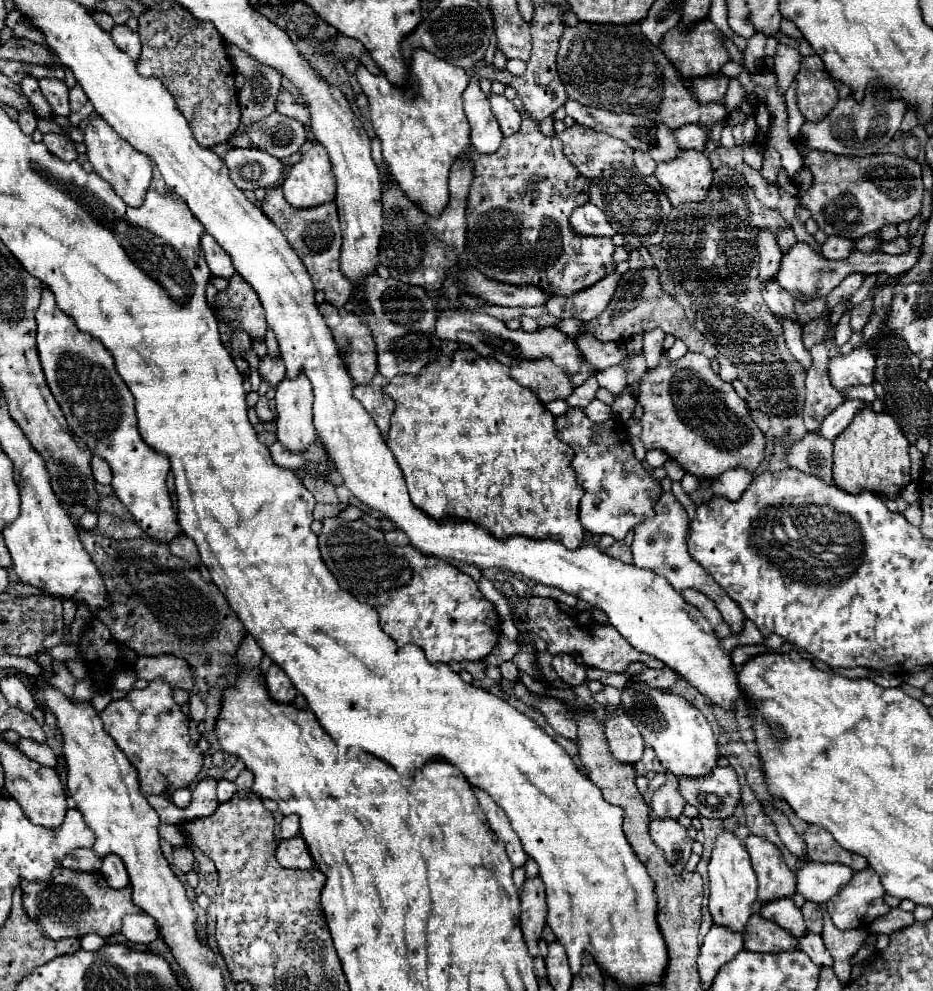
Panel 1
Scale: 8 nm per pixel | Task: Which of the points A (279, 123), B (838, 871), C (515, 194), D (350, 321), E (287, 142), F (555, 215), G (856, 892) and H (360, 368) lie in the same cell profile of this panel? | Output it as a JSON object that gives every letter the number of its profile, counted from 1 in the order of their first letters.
{"A":1,"B":2,"C":3,"D":4,"E":1,"F":3,"G":5,"H":4}

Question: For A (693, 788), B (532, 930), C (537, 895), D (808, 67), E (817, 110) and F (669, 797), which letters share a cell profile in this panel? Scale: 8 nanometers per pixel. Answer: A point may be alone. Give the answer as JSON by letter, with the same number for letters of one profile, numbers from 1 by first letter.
{"A":1,"B":2,"C":2,"D":3,"E":3,"F":4}

